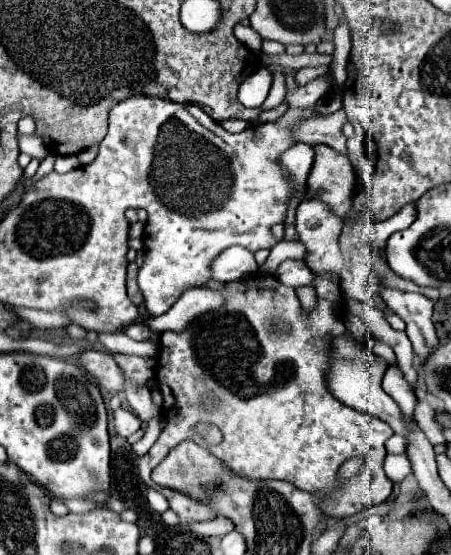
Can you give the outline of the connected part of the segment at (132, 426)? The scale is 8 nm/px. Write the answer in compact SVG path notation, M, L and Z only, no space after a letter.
M117 408L115 410L115 430L117 430L119 436L127 438L133 432L137 432L139 428L141 428L141 420L133 412L123 410L123 408Z

